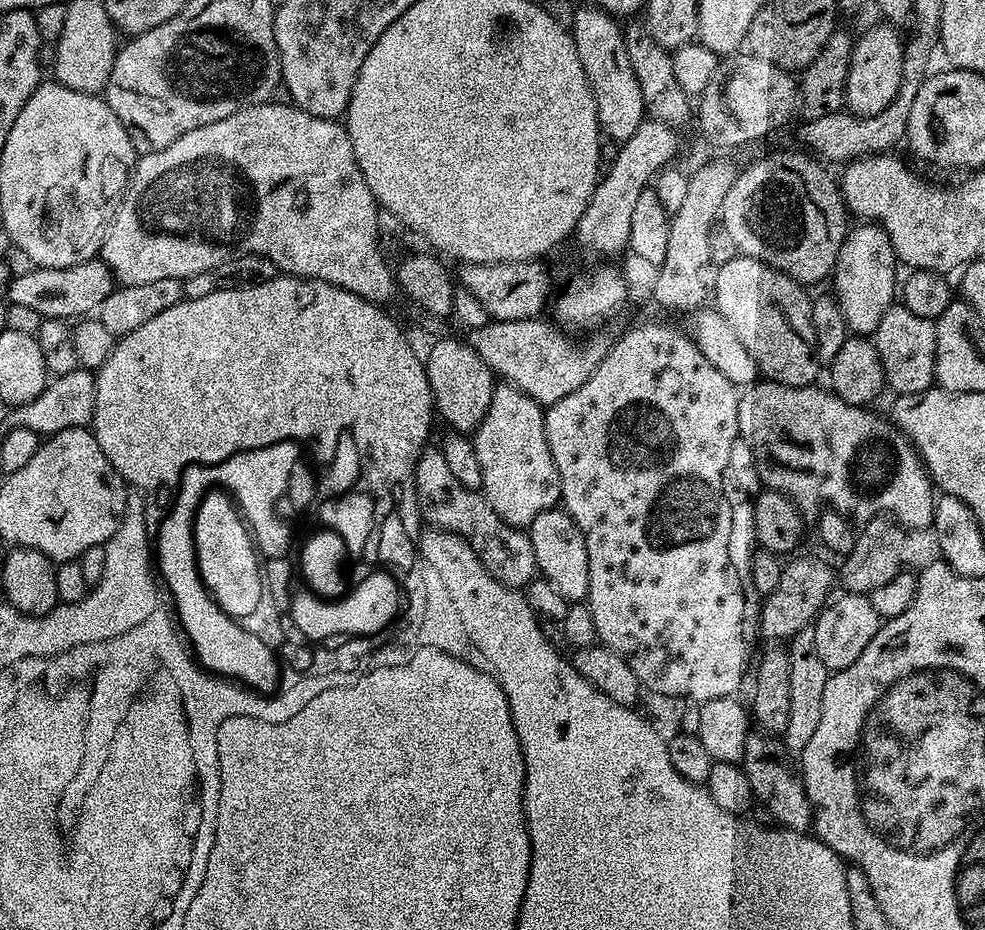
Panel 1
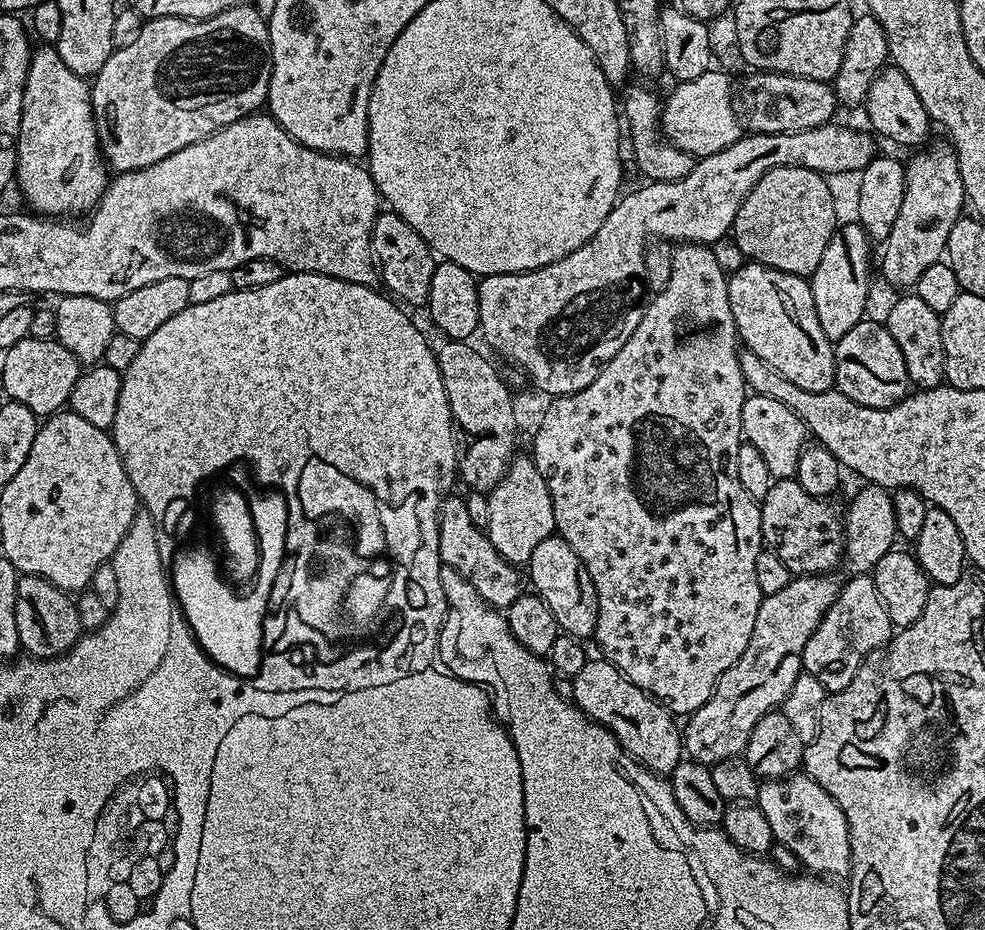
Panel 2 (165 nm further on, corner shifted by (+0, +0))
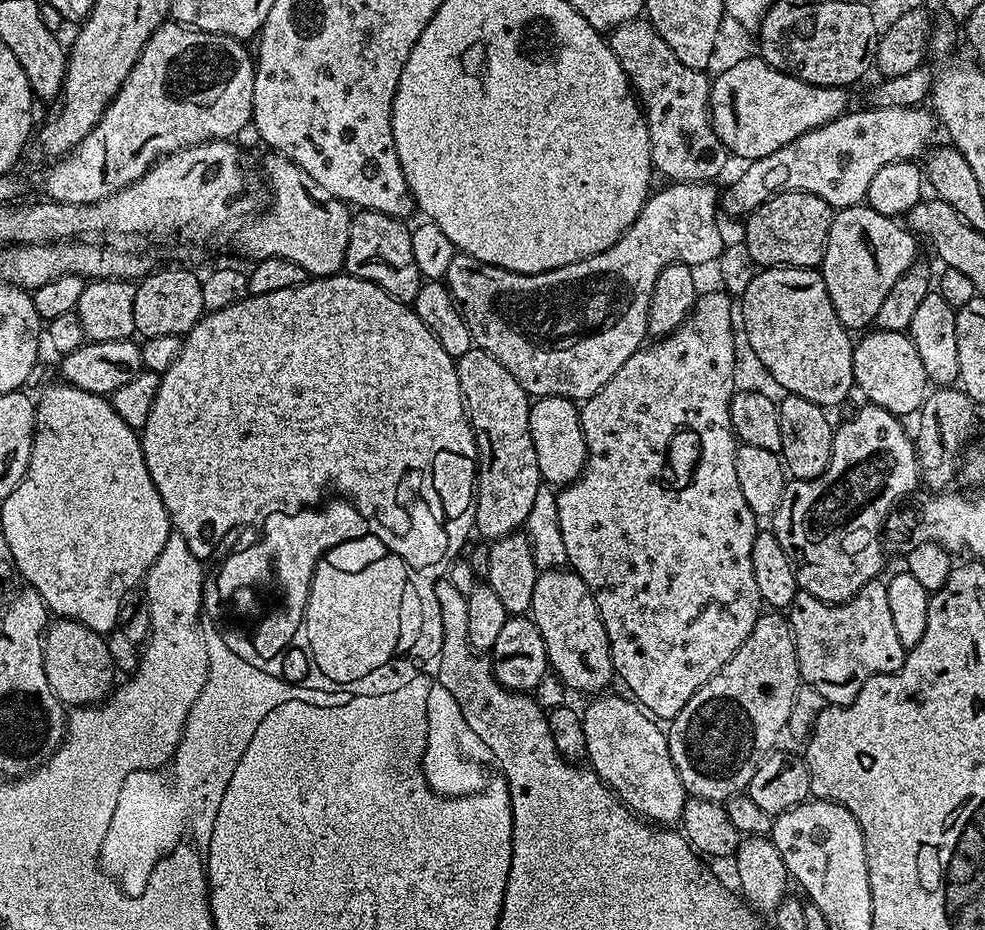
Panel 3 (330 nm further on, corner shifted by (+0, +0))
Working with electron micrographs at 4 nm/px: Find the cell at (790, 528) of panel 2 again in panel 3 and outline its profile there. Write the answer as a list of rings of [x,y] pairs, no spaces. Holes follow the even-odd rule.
[[[865,403],[863,405],[864,408],[860,408],[856,412],[856,416],[852,416],[848,421],[845,422],[844,425],[837,427],[832,434],[832,457],[830,458],[830,462],[828,463],[828,469],[822,473],[818,478],[814,478],[813,480],[793,480],[789,479],[787,483],[784,485],[784,493],[782,494],[782,502],[778,502],[778,510],[770,517],[770,530],[775,534],[778,538],[778,542],[782,542],[782,550],[786,550],[786,554],[789,558],[792,559],[793,565],[796,569],[796,586],[799,591],[809,592],[810,594],[814,594],[814,598],[818,598],[819,600],[825,600],[827,604],[845,604],[850,598],[854,598],[854,594],[858,594],[858,590],[862,590],[862,586],[866,586],[870,583],[871,580],[877,579],[881,575],[880,571],[884,568],[884,556],[886,557],[886,548],[882,543],[882,536],[880,540],[880,531],[884,528],[884,519],[887,518],[888,512],[890,513],[895,509],[896,505],[900,503],[901,500],[906,496],[911,496],[913,493],[917,491],[916,486],[921,483],[921,475],[920,475],[920,466],[916,457],[916,446],[913,440],[913,437],[910,435],[910,432],[907,432],[906,429],[903,428],[901,417],[895,416],[894,414],[890,414],[886,410],[882,410],[876,404]]]

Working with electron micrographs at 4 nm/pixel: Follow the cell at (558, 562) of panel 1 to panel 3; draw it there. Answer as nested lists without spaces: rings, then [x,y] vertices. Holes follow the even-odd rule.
[[[564,566],[541,571],[534,582],[534,598],[532,599],[530,617],[546,644],[546,654],[551,671],[560,677],[568,690],[573,693],[576,691],[600,694],[607,689],[604,687],[614,680],[608,635],[604,629],[598,606],[586,586],[586,582],[582,582],[578,573]]]

